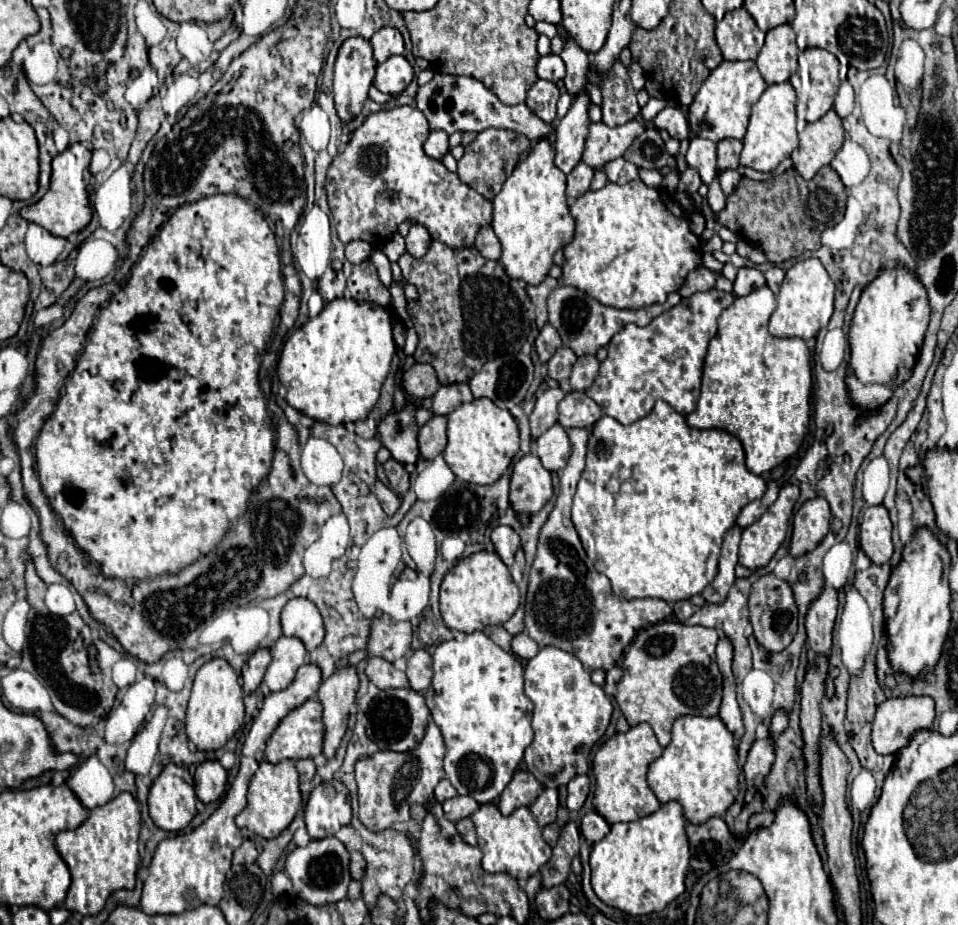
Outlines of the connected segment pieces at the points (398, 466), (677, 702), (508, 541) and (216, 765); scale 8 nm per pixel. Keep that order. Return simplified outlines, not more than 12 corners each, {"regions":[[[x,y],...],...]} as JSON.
{"regions":[[[401,462],[383,464],[391,490],[403,498],[409,490],[409,474]],[[659,622],[635,636],[615,700],[659,744],[721,704],[719,632]],[[497,526],[491,542],[511,566],[521,538],[511,526]],[[205,760],[195,770],[197,798],[215,802],[227,784],[219,760]]]}

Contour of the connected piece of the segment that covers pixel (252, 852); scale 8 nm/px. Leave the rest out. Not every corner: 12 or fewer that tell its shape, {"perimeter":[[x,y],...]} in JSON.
{"perimeter":[[251,840],[235,850],[233,864],[253,864],[259,852]]}

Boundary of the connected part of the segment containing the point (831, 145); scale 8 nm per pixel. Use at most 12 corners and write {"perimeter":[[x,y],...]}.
{"perimeter":[[835,110],[807,124],[791,154],[811,180],[833,160],[845,130]]}

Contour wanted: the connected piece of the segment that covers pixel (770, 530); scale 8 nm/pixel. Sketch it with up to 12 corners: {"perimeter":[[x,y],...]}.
{"perimeter":[[785,484],[743,530],[739,564],[767,562],[787,536],[799,488]]}

